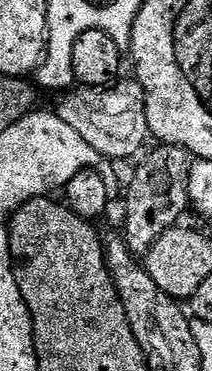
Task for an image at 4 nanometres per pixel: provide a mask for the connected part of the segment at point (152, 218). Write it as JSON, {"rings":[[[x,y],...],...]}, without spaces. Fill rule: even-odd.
{"rings":[[[159,144],[135,171],[126,195],[126,211],[124,213],[124,229],[122,236],[125,243],[139,259],[145,258],[152,245],[163,236],[168,229],[177,226],[190,207],[190,168],[192,157],[180,146]]]}

